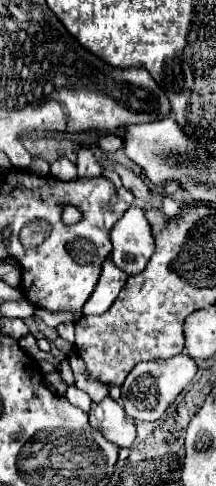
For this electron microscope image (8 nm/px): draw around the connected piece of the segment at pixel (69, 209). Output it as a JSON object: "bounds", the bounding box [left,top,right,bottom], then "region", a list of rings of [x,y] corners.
{"bounds":[62,206,82,224],"region":[[[64,206],[64,210],[62,210],[62,222],[64,224],[76,224],[76,222],[80,222],[82,220],[82,212],[78,210],[78,208],[74,208],[74,206]]]}

